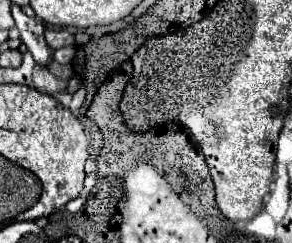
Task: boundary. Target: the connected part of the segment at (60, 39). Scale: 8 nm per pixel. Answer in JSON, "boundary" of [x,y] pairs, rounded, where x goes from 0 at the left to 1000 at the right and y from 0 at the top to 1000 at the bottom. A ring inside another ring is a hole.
{"boundary":[[[161,119],[154,128],[154,160],[161,160],[161,177],[168,177],[175,202],[202,202],[202,193],[223,193],[223,185],[250,185],[257,177],[250,144],[236,128],[223,128],[223,119],[209,119],[209,128]]]}

